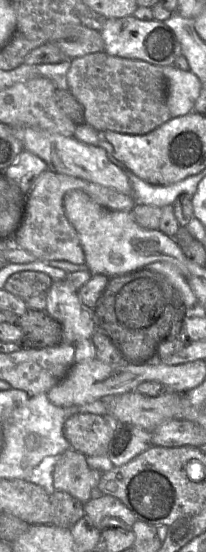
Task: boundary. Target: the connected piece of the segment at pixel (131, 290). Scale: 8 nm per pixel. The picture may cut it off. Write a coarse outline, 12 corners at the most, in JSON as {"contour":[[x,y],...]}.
{"contour":[[160,273],[111,277],[97,325],[131,363],[178,337],[186,306]]}

